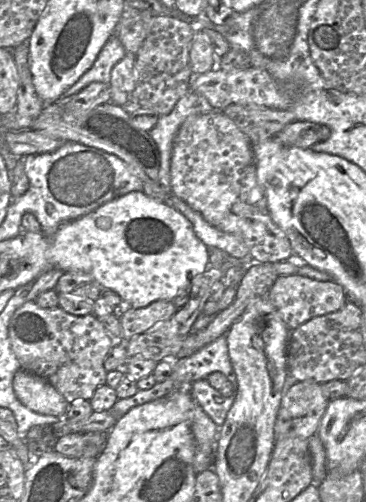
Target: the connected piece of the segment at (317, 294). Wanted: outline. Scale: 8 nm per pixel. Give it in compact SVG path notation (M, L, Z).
M297 274L278 276L267 297L290 331L314 317L338 311L349 300L344 288L336 281L317 281Z

